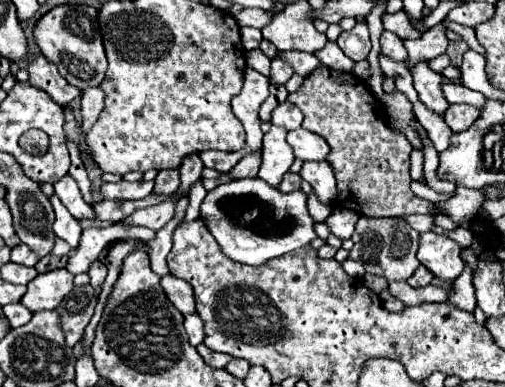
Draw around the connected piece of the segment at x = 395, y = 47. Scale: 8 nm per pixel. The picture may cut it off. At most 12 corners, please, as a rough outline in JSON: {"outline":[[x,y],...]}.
{"outline":[[391,31],[381,33],[381,55],[407,61],[403,39]]}

